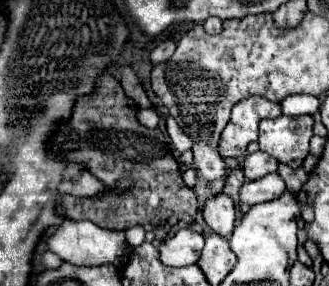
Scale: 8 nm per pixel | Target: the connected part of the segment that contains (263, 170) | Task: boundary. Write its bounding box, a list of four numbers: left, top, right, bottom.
[244,150,278,180]

